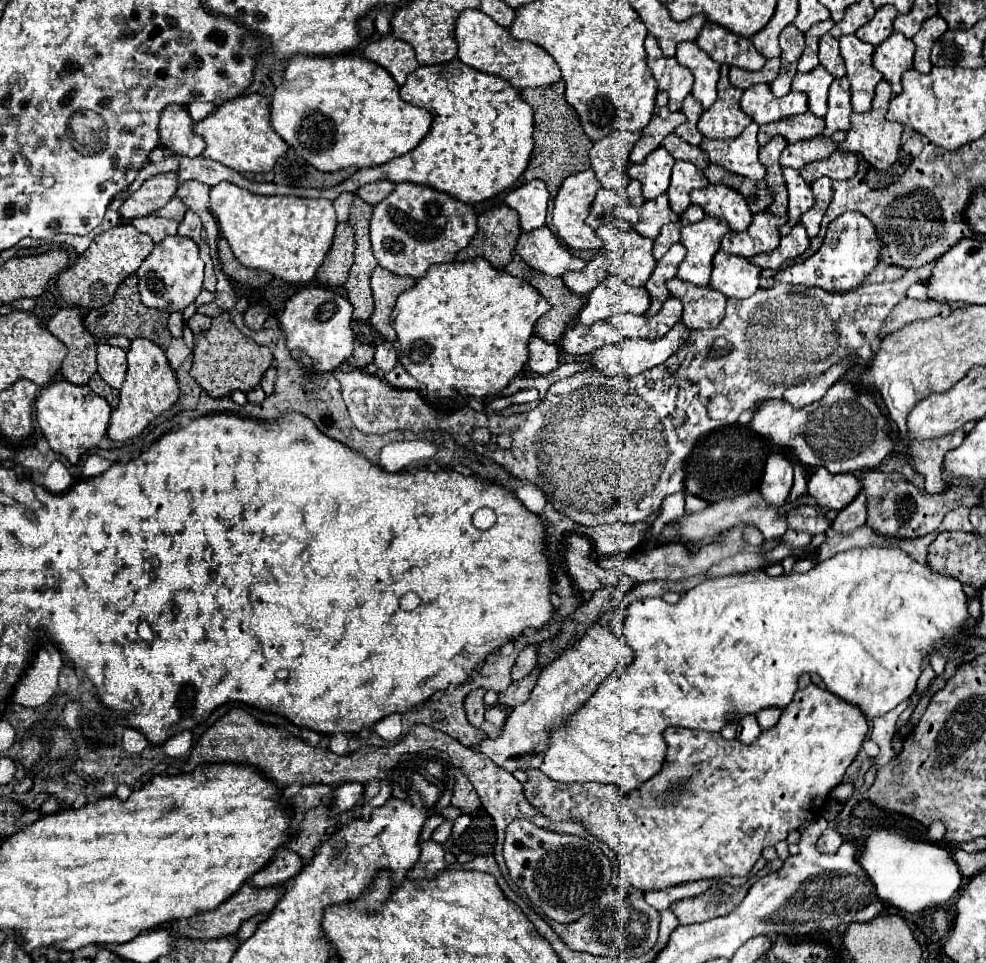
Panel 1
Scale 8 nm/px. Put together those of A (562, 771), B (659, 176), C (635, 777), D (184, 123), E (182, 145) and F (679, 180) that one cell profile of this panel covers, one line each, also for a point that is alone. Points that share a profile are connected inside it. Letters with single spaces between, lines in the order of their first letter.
A C
B
D E
F

